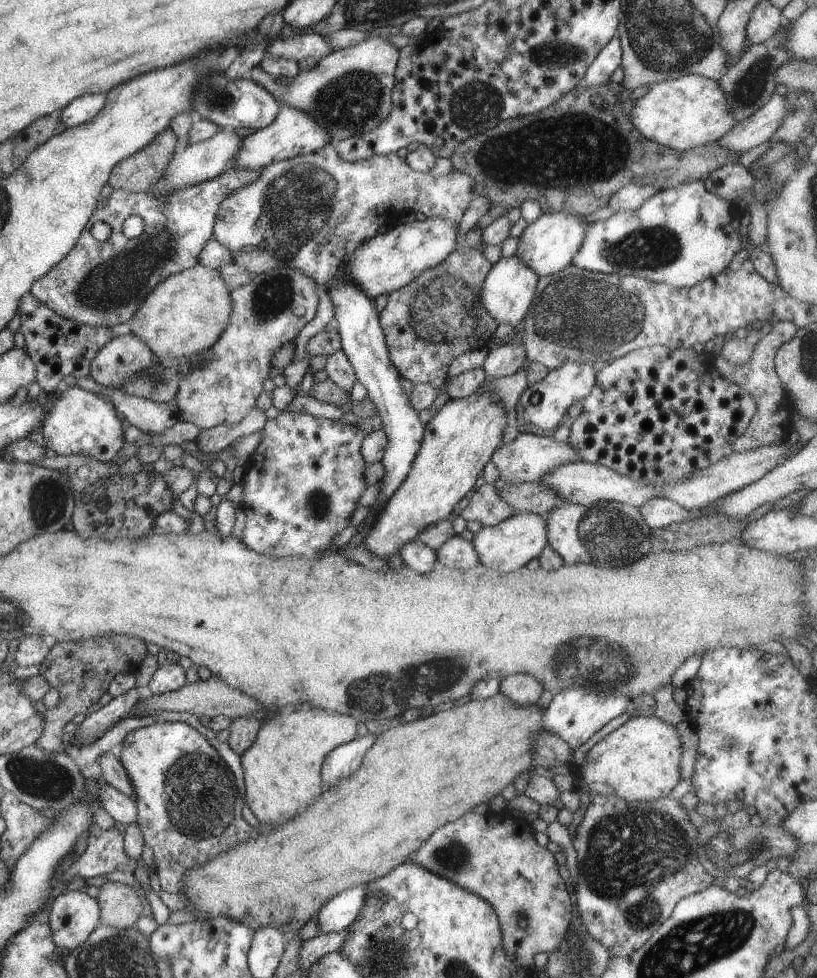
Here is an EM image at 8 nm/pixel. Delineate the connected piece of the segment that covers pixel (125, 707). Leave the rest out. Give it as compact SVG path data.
M135 687L119 694L119 696L113 697L106 705L99 707L96 712L93 712L86 717L82 717L78 722L78 728L73 733L73 736L70 738L70 745L75 746L76 748L82 748L87 745L92 744L97 739L99 739L111 726L113 726L118 720L129 716L129 710L133 708L133 705L141 698L147 698L151 696L150 690L148 687Z

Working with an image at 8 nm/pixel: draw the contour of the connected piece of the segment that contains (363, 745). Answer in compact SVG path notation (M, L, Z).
M366 733L358 738L354 737L349 742L337 745L330 750L323 759L320 779L324 789L329 789L343 778L349 778L359 768L363 755L371 748L377 735Z

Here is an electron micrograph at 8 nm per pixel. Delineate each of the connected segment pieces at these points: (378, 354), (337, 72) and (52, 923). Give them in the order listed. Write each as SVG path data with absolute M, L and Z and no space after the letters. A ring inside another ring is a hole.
M341 276L339 280L328 284L326 292L333 307L333 321L337 323L340 349L345 353L349 364L351 364L357 382L367 391L371 404L375 404L387 440L380 460L383 464L383 476L378 481L380 484L379 492L367 518L367 520L372 521L372 517L387 504L387 500L401 486L401 482L409 472L410 464L420 447L424 424L419 422L418 412L413 410L413 406L409 402L409 395L401 388L401 377L397 374L397 369L389 362L385 337L381 326L379 326L374 299L365 296L355 286L355 283L347 280L345 276Z
M392 30L381 35L367 35L361 44L331 51L317 61L313 68L299 70L297 76L281 80L263 72L257 64L249 70L249 80L265 88L279 98L279 104L293 106L313 116L329 132L331 142L345 140L349 136L362 136L385 120L391 112L391 91L395 86L394 70L399 60L399 49L387 42Z
M85 890L63 891L51 903L47 923L53 942L62 950L83 944L98 925L99 905Z

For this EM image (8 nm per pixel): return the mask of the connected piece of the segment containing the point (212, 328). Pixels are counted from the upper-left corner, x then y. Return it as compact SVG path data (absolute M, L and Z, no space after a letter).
M197 262L191 268L167 276L145 296L129 320L131 333L161 358L183 358L203 352L213 346L227 326L231 312L229 292L218 270L203 268Z

